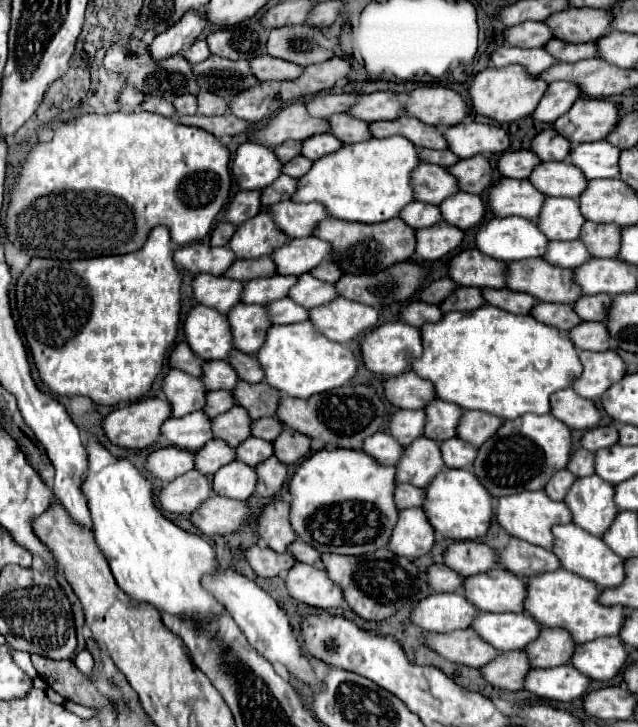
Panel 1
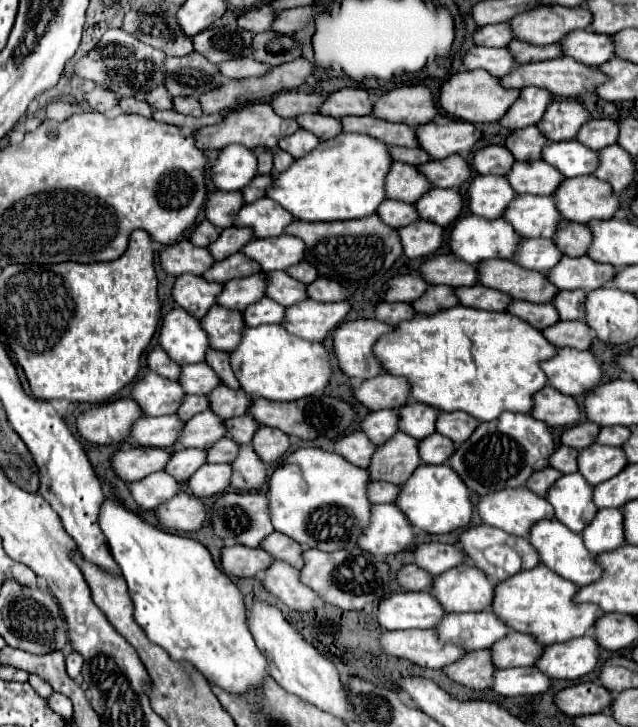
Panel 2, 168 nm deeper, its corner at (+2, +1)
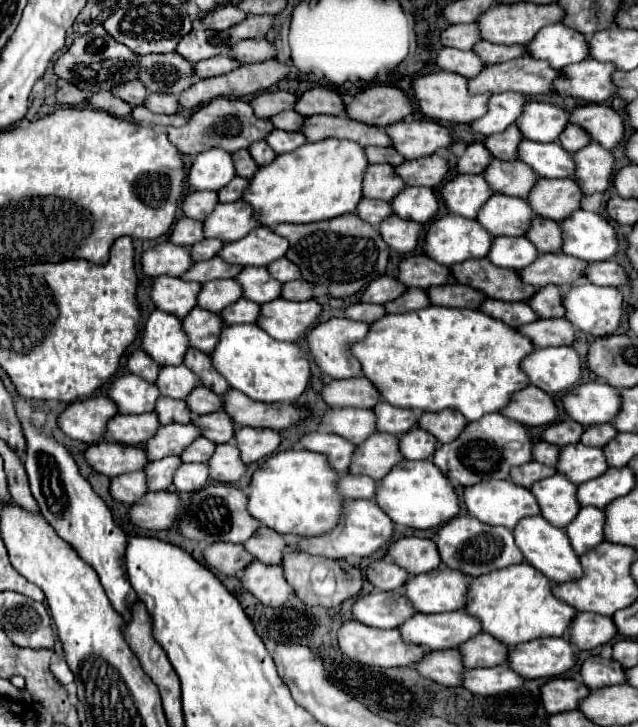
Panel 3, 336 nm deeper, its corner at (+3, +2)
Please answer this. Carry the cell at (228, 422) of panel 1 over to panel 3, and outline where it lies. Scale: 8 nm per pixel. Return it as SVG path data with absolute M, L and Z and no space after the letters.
M190 422L190 424L168 424L158 430L154 438L144 446L146 454L150 454L150 460L160 460L172 454L182 454L196 438L202 436L202 430Z

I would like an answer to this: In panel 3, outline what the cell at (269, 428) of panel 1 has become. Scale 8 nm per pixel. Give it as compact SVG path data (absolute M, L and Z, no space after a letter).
M224 410L198 416L198 426L202 426L202 436L210 438L216 444L230 442L234 438L234 432L236 432L234 420Z

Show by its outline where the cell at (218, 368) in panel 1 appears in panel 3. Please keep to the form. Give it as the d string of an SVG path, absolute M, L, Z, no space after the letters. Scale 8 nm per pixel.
M184 364L162 368L156 380L158 390L162 390L162 396L170 398L186 398L198 384L198 376Z

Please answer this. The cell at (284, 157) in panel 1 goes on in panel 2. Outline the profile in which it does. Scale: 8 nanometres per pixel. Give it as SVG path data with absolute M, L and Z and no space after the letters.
M257 147L253 153L257 157L257 171L259 171L259 175L269 175L271 173L271 165L273 165L273 153L271 153L271 149Z

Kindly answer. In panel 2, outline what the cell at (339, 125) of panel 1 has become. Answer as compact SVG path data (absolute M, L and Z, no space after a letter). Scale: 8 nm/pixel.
M313 113L313 115L299 115L299 117L295 117L295 121L299 123L301 129L311 131L321 141L333 139L335 135L341 133L341 125L339 125L339 121L335 117L325 117L325 115Z

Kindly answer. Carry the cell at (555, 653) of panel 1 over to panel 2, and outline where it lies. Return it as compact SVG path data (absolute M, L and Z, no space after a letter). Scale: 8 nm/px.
M509 631L499 643L493 643L491 647L491 661L495 663L497 669L507 669L507 667L523 667L523 665L533 665L543 651L543 645L539 645L533 637Z

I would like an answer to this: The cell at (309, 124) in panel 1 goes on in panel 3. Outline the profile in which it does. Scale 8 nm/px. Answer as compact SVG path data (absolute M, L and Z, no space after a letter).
M216 98L214 102L198 108L198 112L192 116L192 120L186 126L168 128L168 138L174 142L174 146L186 154L196 156L210 148L224 148L230 152L236 152L240 148L248 148L258 140L264 140L274 126L266 118L256 118L252 106L242 100L230 100L230 98Z

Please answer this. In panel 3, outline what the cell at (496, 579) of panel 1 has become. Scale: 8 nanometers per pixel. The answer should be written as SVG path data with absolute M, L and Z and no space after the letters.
M436 568L412 576L404 586L404 596L424 614L464 610L468 600L468 580L470 576L460 570Z

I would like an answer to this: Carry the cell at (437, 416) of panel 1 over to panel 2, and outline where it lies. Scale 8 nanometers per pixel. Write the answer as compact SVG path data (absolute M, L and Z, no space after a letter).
M409 401L403 407L399 407L399 431L419 441L435 433L435 419L437 419L437 411L423 403Z

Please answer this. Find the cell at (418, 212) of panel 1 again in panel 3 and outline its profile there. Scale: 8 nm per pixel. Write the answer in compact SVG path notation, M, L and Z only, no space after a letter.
M362 198L362 202L358 204L358 216L366 222L372 222L374 226L380 226L382 220L386 220L388 216L392 216L392 206L390 202L384 200L370 200L370 198Z

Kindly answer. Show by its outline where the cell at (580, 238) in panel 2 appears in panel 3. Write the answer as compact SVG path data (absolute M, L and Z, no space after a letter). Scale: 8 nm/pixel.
M534 218L534 226L530 228L530 234L526 234L526 238L530 238L530 242L534 242L540 252L562 250L562 228L550 218Z

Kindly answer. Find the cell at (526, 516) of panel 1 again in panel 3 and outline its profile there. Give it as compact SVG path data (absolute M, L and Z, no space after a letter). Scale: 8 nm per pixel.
M506 480L506 482L480 482L478 486L468 486L464 490L464 500L466 500L470 516L478 518L484 524L504 526L504 528L510 528L510 530L514 530L514 526L522 518L540 514L540 506L538 506L534 494L530 494L530 490L514 484L512 480Z

